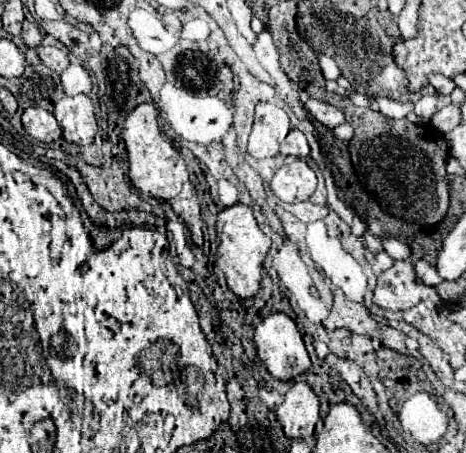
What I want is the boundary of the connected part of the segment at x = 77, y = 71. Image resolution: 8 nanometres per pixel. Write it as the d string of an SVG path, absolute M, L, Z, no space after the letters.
M73 61L73 63L61 73L61 85L63 85L63 89L65 89L67 95L91 93L91 87L93 87L89 71L87 71L81 63L77 63L77 61Z

